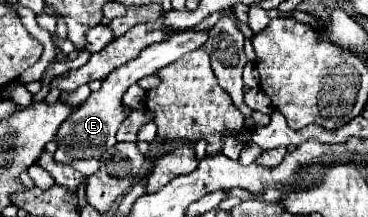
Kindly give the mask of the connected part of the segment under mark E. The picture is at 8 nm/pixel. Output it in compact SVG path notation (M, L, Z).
M189 30L189 32L173 34L167 42L159 42L159 44L153 44L153 46L145 48L135 60L131 60L129 64L123 64L121 68L117 68L115 72L111 72L107 76L107 80L103 80L101 90L99 92L91 92L91 96L79 108L75 108L69 114L69 118L59 126L57 136L55 136L57 152L53 154L53 160L55 162L61 162L61 164L69 164L69 166L73 166L75 170L79 170L85 176L95 174L99 170L101 154L107 148L111 148L111 146L117 144L115 134L117 134L119 124L125 120L121 98L127 92L127 88L131 84L139 82L143 76L155 74L159 68L163 68L163 66L179 60L183 54L201 48L207 42L207 32L209 30L203 30L203 32Z

